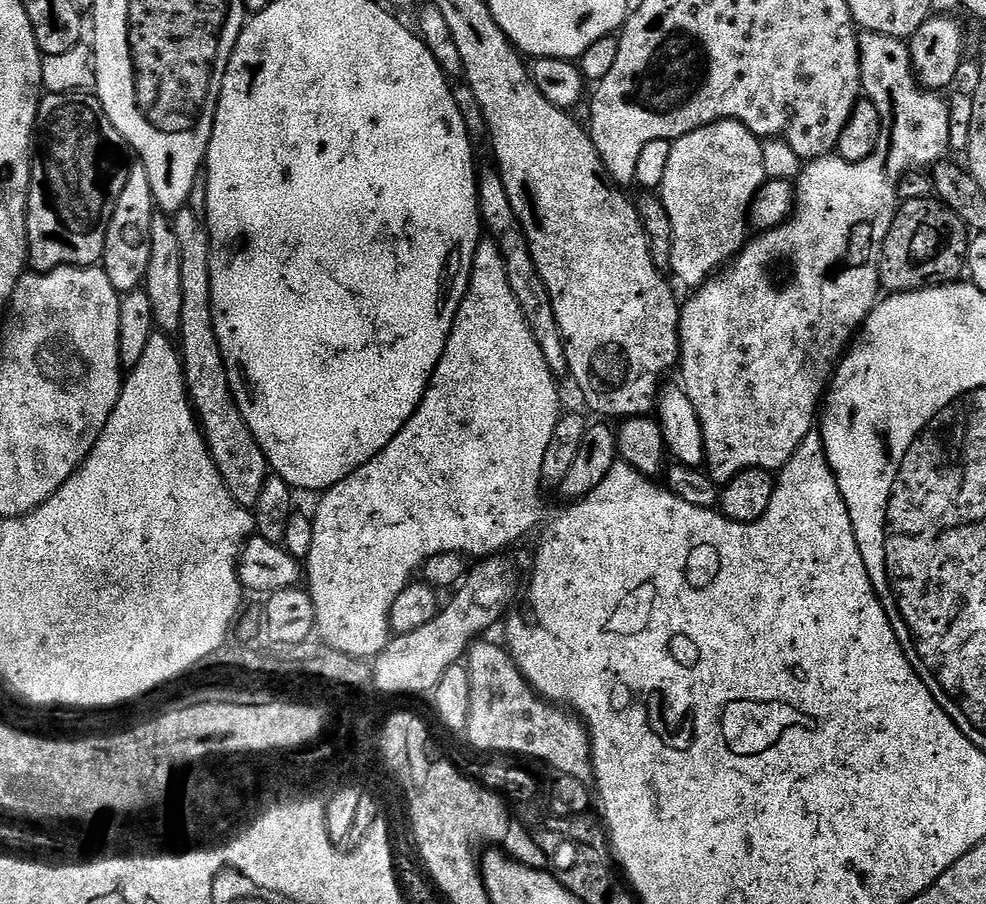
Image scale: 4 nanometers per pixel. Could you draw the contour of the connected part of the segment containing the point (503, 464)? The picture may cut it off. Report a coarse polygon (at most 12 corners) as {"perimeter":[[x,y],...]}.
{"perimeter":[[476,245],[428,389],[319,497],[325,647],[540,524],[557,381]]}

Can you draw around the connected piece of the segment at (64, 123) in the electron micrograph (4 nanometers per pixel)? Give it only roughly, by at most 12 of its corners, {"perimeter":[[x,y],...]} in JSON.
{"perimeter":[[95,95],[36,115],[28,264],[103,261],[128,181]]}

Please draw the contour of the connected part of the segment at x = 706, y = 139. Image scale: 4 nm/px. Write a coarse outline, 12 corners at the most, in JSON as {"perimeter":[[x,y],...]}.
{"perimeter":[[737,120],[671,141],[658,189],[688,290],[744,247],[766,179]]}

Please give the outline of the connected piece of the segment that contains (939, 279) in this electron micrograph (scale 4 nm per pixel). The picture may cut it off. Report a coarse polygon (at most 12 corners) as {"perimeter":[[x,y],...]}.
{"perimeter":[[932,198],[899,206],[878,284],[916,292],[959,281],[959,218]]}

